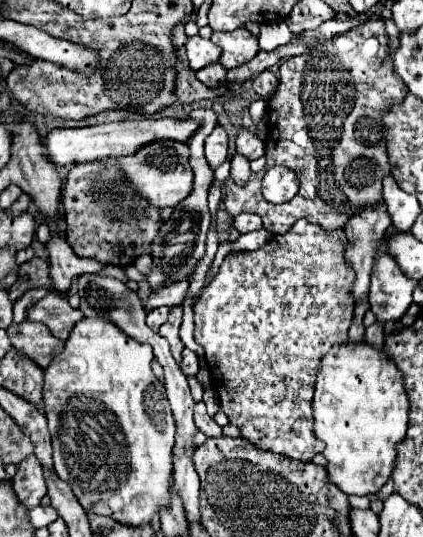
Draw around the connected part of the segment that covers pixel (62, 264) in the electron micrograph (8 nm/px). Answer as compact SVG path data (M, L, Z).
M55 225L51 229L51 237L49 241L45 243L47 247L47 253L49 253L49 263L51 263L51 279L53 279L53 285L55 289L61 289L61 291L67 291L69 285L71 285L71 279L75 275L81 275L81 273L97 273L101 271L101 263L99 261L87 261L87 259L79 259L71 245L57 233Z

